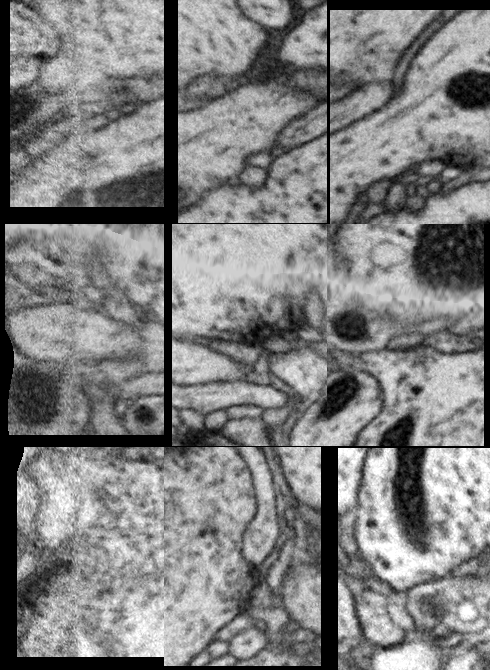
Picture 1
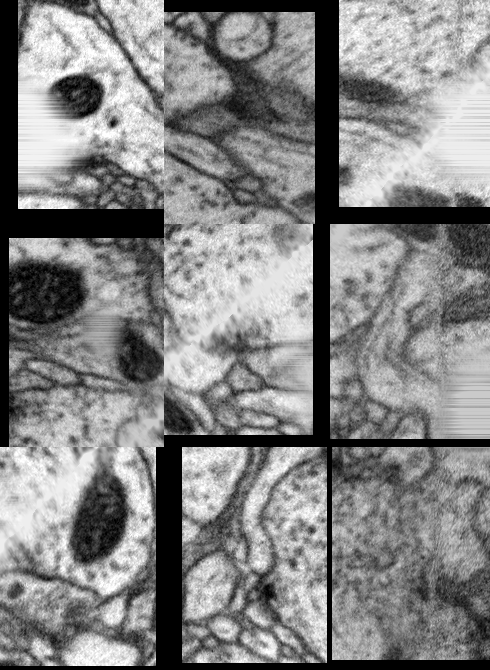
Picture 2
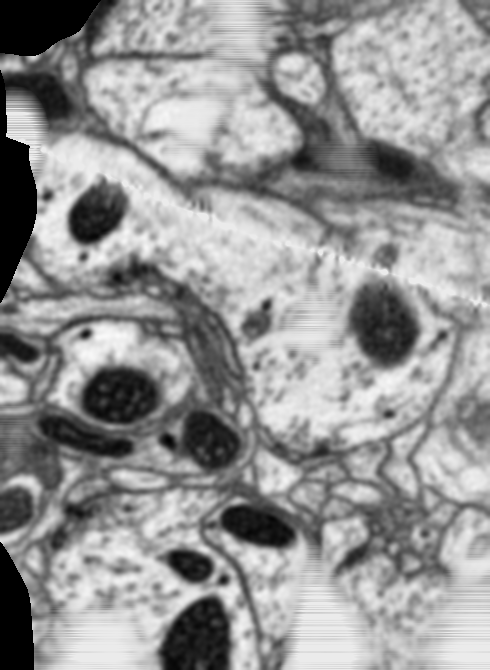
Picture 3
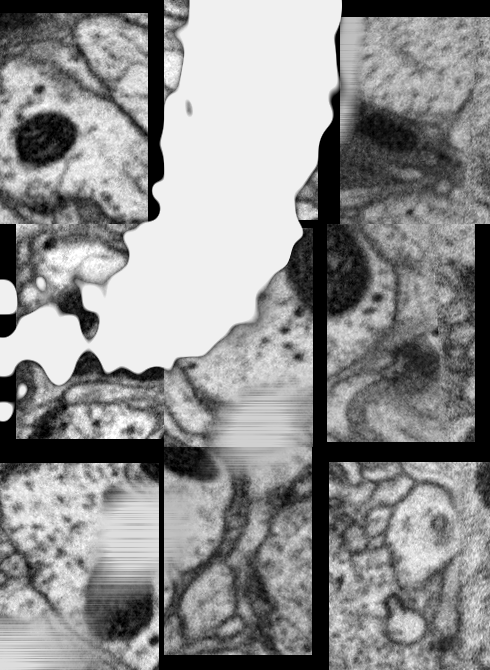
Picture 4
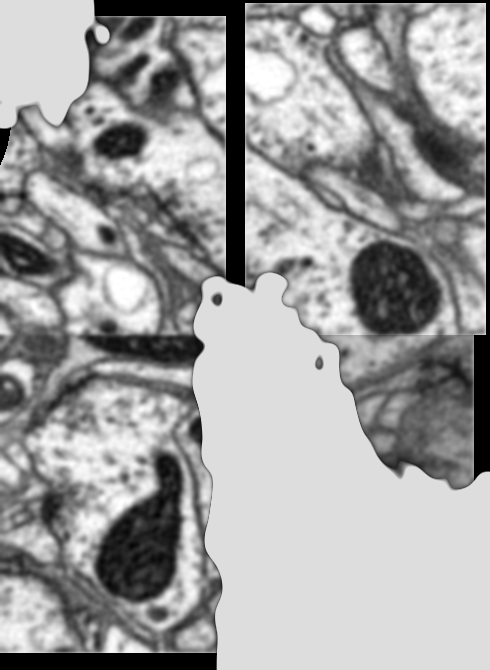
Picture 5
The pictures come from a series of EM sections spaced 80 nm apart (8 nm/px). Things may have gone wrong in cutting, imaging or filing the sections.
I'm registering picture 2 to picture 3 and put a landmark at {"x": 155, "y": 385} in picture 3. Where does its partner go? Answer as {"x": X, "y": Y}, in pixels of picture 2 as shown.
{"x": 71, "y": 288}

